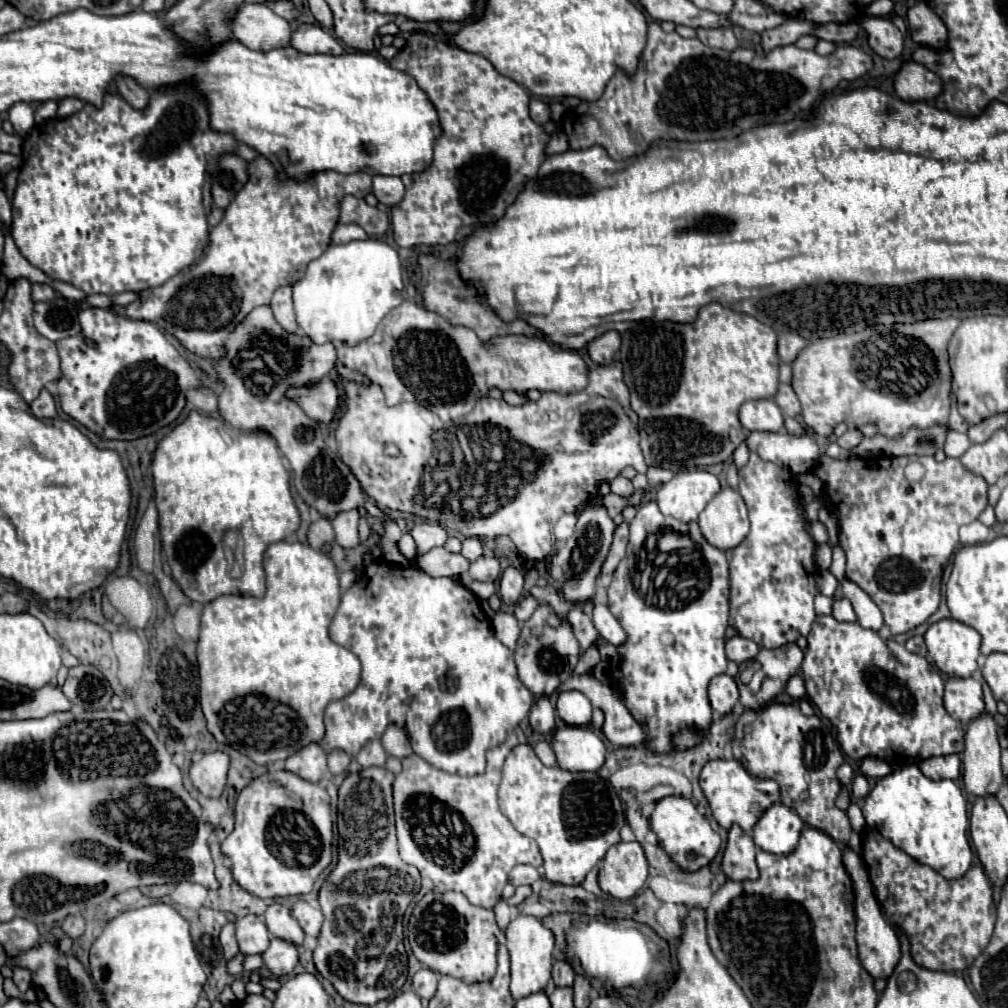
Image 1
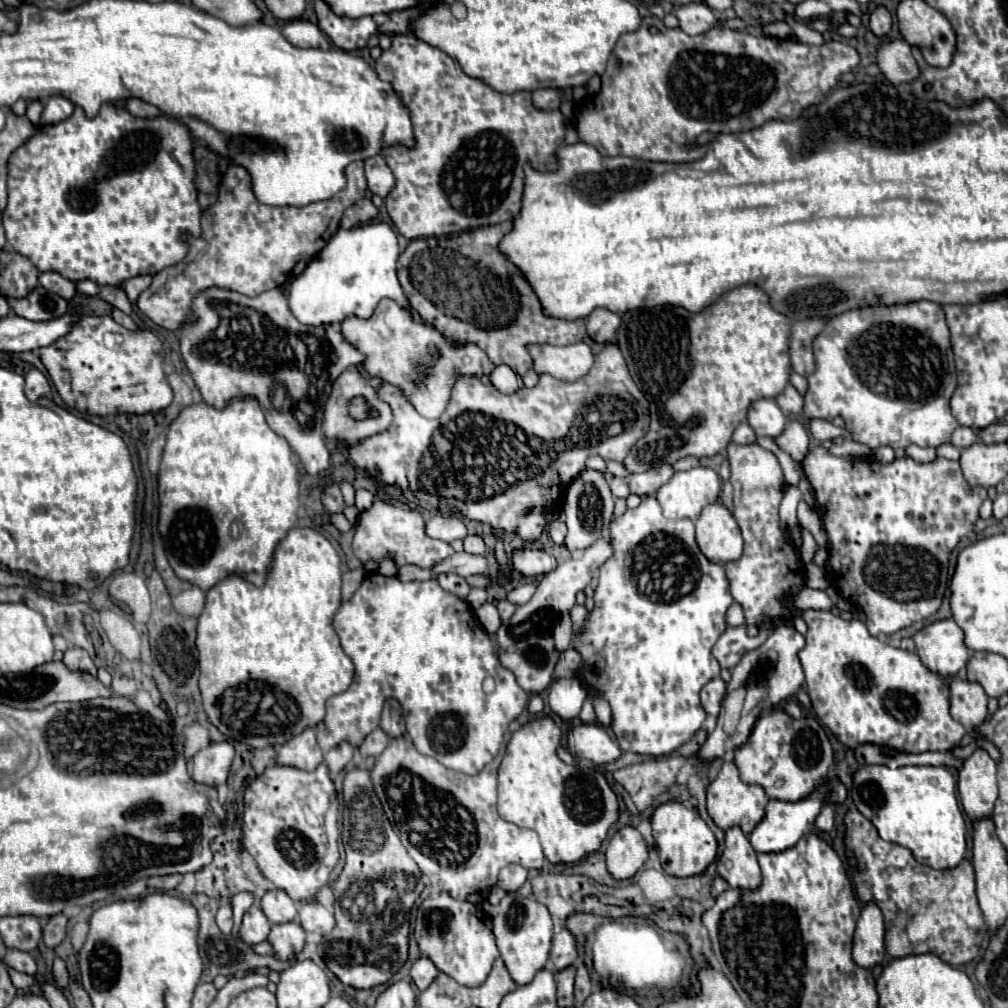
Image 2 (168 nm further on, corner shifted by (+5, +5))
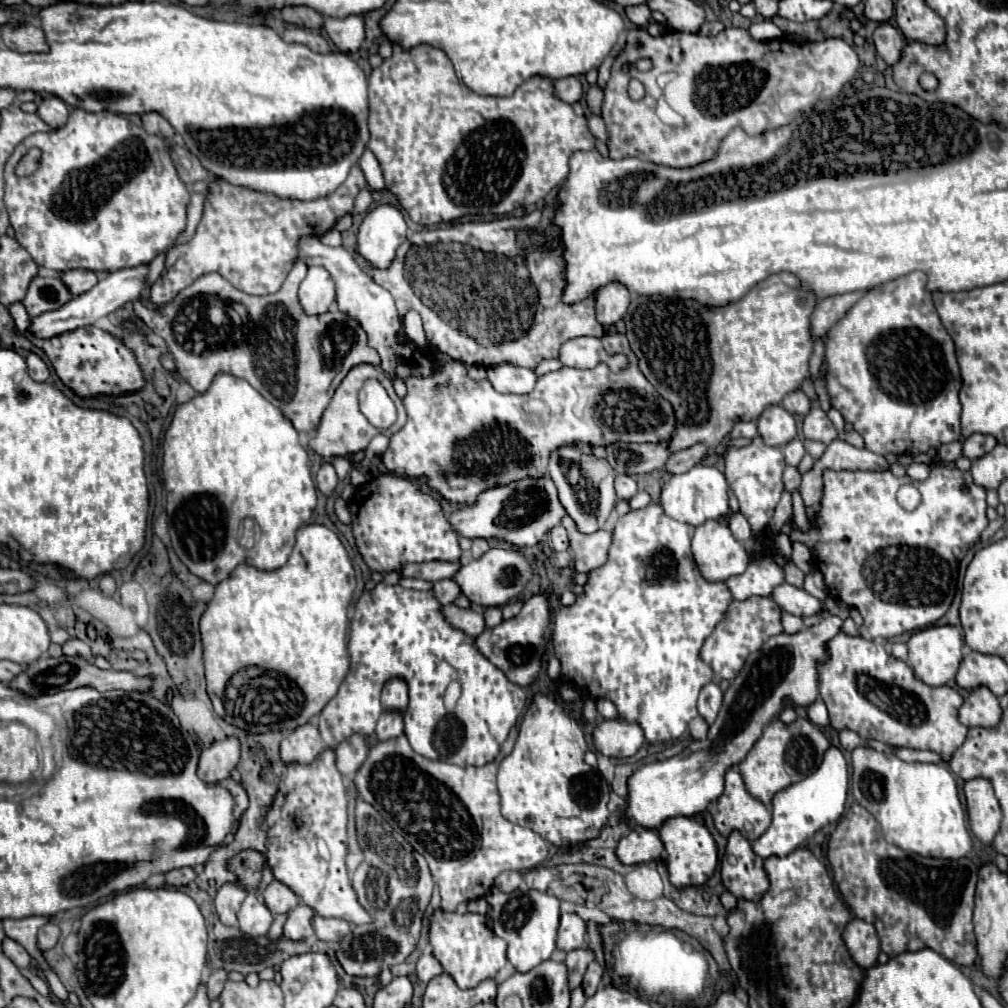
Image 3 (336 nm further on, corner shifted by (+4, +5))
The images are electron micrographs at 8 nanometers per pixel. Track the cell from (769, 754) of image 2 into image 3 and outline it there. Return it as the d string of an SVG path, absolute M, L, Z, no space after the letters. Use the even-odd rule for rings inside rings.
M798 717L790 725L782 723L780 719L774 719L772 723L766 725L762 737L756 741L756 745L750 749L746 759L738 765L738 769L750 795L766 803L766 807L770 807L770 801L778 791L802 781L804 777L812 775L820 767L828 747L830 747L828 739L810 719Z

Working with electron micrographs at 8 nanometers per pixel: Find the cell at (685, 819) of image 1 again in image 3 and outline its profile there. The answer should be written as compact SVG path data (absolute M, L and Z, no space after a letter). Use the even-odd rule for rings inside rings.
M670 817L662 823L662 827L658 829L658 835L668 853L666 867L670 873L670 883L674 887L702 885L714 873L718 863L718 847L704 823L696 821L694 817Z

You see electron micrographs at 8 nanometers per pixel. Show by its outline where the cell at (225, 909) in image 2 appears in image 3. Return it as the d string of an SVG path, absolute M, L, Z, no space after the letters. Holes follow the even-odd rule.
M226 883L220 887L214 903L216 903L216 913L224 925L236 925L236 913L244 897L246 891L236 883Z

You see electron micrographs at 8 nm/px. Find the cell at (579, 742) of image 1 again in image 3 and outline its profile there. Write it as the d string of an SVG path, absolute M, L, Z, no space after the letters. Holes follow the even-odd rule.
M604 719L594 727L592 745L604 757L632 757L644 745L644 733L636 723Z

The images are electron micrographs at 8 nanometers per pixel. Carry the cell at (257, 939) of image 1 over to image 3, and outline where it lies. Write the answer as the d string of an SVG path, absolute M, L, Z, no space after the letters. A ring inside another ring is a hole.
M248 893L240 911L238 911L238 923L240 929L246 935L254 935L254 937L262 937L268 933L270 925L272 925L272 913L268 911L268 907L264 905L262 897L256 893Z

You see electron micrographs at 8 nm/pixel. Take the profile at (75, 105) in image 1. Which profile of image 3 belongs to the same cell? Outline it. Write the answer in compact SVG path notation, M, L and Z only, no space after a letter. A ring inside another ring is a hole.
M44 97L38 101L38 117L50 127L50 129L60 129L68 121L68 105L58 99L58 97Z

